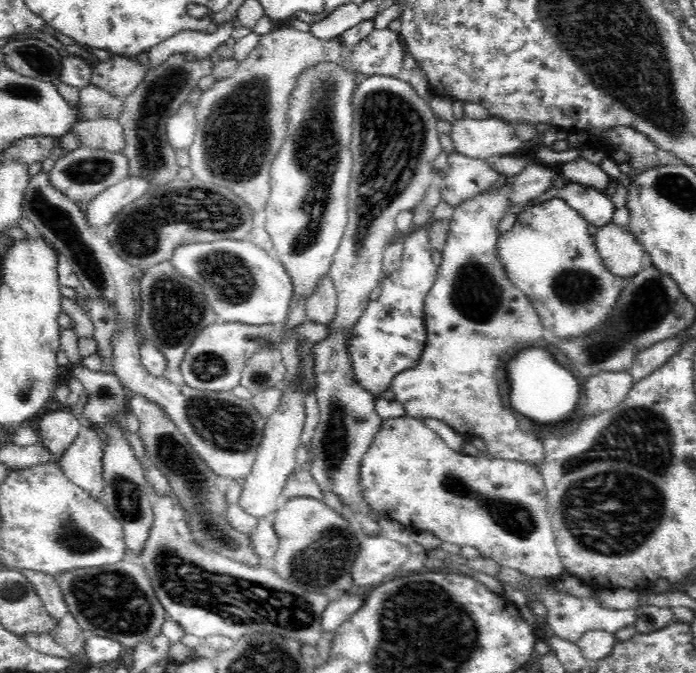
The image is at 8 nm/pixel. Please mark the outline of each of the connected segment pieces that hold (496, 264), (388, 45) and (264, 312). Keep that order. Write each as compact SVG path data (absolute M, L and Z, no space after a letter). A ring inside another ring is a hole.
M514 179L498 192L484 192L454 207L449 222L449 233L442 250L442 264L438 265L437 277L424 299L426 346L416 366L402 370L391 382L390 396L402 403L405 414L412 418L436 418L452 426L462 436L478 436L484 439L490 457L526 462L540 470L545 459L542 442L518 427L516 415L504 406L496 370L500 356L512 342L540 340L545 330L531 300L509 278L497 256L498 226L502 218L515 210L510 208Z
M277 23L273 30L260 35L257 45L250 54L238 63L234 74L216 82L213 87L204 90L197 104L197 133L194 143L190 146L190 167L193 177L202 184L216 184L234 192L251 208L251 214L258 225L264 225L264 210L270 197L270 166L277 160L283 143L287 138L287 125L289 122L289 108L292 94L296 90L298 78L302 72L320 64L320 62L333 62L347 72L360 78L370 75L392 76L407 80L410 78L410 60L404 42L398 31L389 28L374 29L368 36L358 42L358 46L346 46L339 39L322 40L316 38L309 30L294 30L283 23Z
M222 238L212 242L181 244L170 260L180 274L197 282L218 318L242 324L286 323L294 298L294 285L280 260L252 242Z

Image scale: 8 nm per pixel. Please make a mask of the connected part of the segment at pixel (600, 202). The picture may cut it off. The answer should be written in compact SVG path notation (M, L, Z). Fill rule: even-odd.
M566 181L558 196L574 207L588 224L599 227L612 222L614 200L605 192L599 192L596 188L589 188L578 182Z

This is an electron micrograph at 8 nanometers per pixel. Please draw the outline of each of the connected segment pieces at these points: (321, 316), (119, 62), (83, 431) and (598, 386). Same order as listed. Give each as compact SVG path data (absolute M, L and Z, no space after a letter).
M329 274L322 275L317 289L306 300L306 318L327 325L336 314L337 296Z
M115 55L108 61L99 60L99 65L92 68L90 82L106 89L113 98L124 99L136 90L146 76L146 70L144 65L126 56Z
M80 428L74 442L61 456L59 465L70 482L85 490L94 500L103 500L104 447L96 428Z
M602 371L586 380L584 400L590 414L612 410L622 404L635 382L629 371Z

